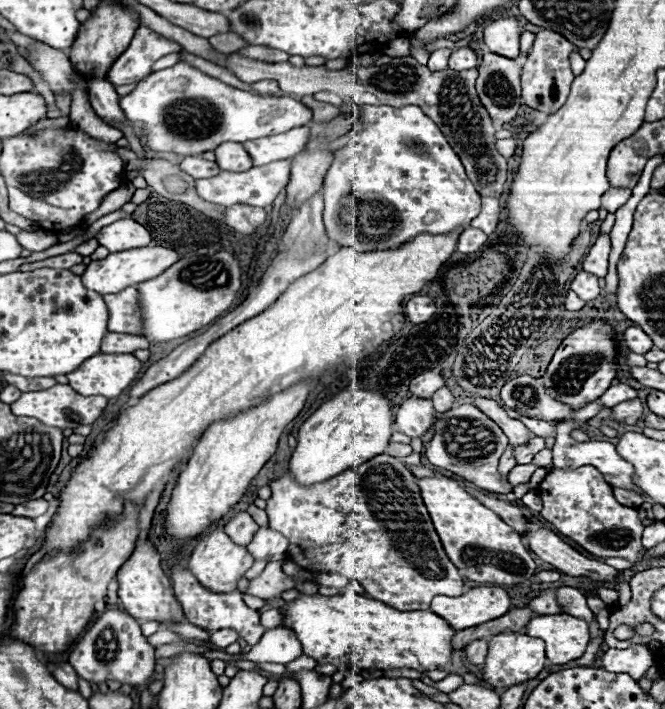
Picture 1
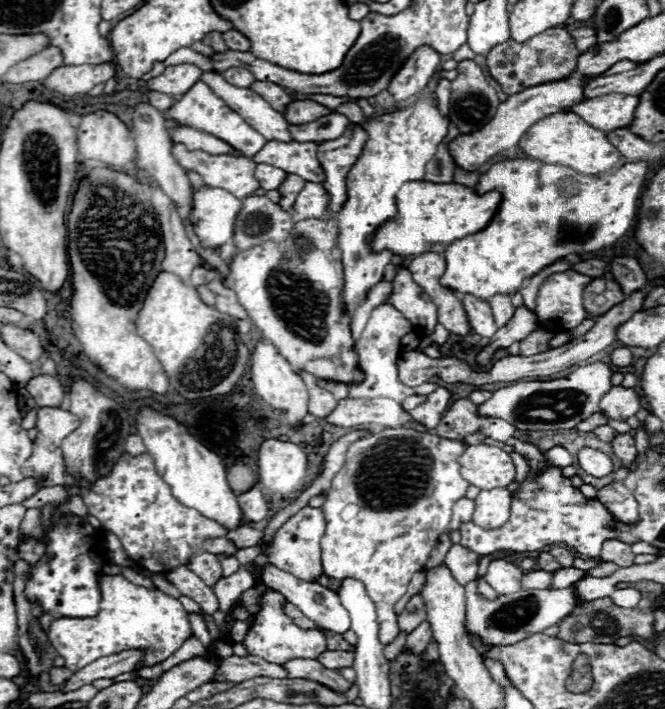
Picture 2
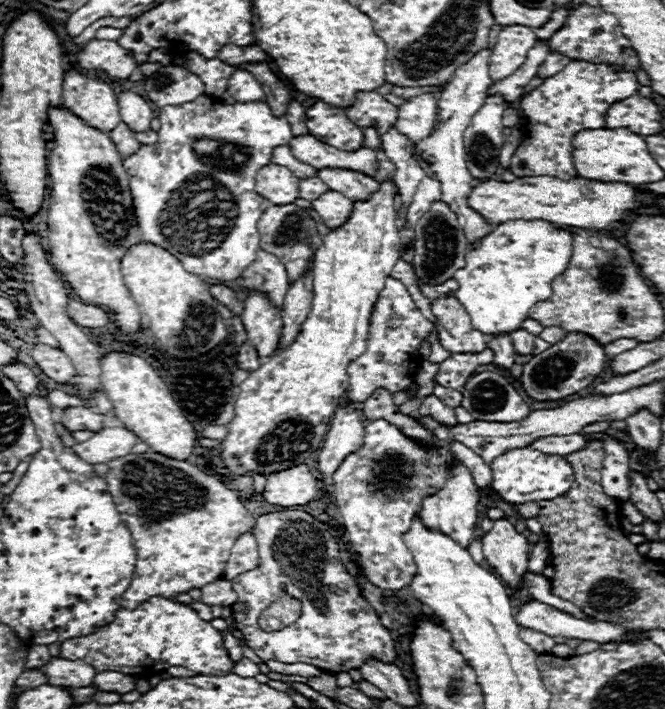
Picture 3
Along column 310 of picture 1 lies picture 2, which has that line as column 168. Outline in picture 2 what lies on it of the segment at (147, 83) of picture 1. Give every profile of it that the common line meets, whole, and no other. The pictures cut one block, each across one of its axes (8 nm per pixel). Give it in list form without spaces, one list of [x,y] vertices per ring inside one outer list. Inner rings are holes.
[[[198,82],[194,84],[182,100],[174,102],[174,106],[164,114],[166,120],[176,120],[180,122],[182,126],[190,126],[190,128],[196,128],[196,130],[202,130],[206,134],[212,134],[220,140],[224,140],[226,144],[230,144],[234,150],[242,152],[244,156],[252,158],[252,154],[260,152],[262,146],[266,144],[264,136],[258,134],[252,126],[248,126],[244,122],[244,118],[240,114],[234,114],[234,110],[230,110],[230,106],[226,106],[218,96],[214,96],[214,92],[204,84],[204,82]]]

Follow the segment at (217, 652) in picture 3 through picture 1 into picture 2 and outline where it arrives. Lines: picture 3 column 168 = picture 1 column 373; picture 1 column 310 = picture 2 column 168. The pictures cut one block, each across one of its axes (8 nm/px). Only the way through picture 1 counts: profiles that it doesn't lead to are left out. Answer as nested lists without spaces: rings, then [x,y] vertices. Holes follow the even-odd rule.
[[[124,576],[100,578],[100,612],[94,618],[56,618],[48,630],[50,644],[66,660],[66,668],[72,672],[82,670],[90,662],[120,654],[124,650],[144,650],[142,666],[156,666],[172,656],[190,636],[188,612],[180,600],[144,586],[134,586]]]

